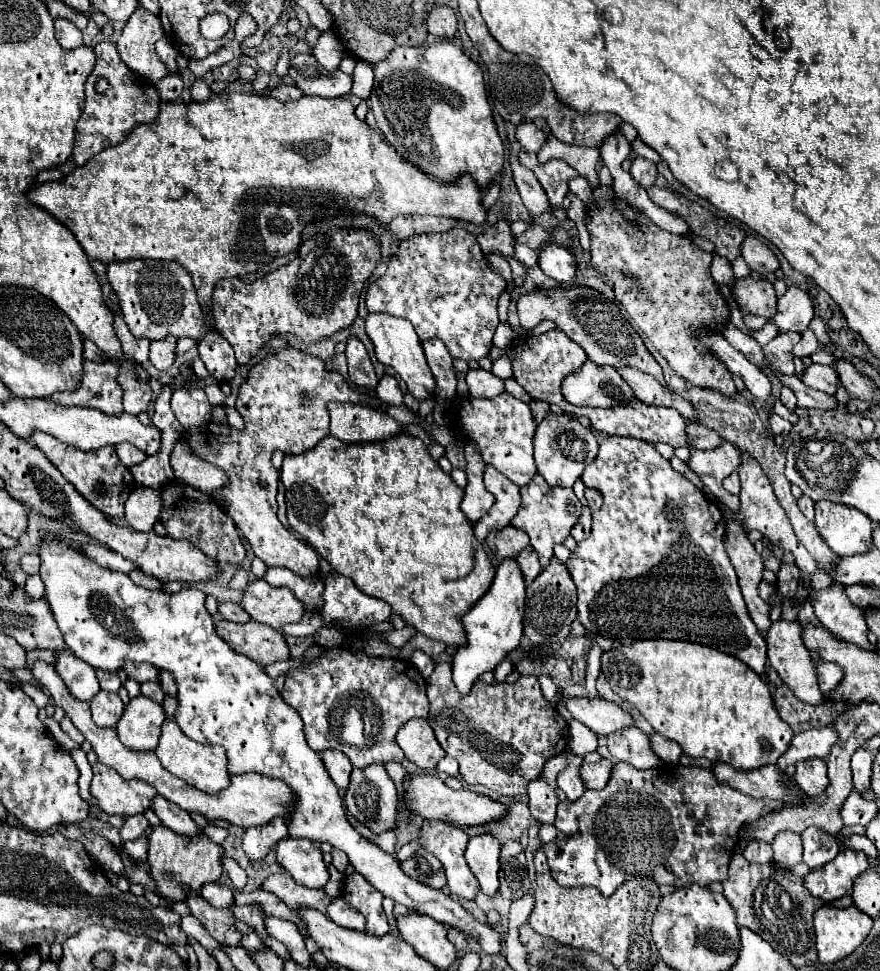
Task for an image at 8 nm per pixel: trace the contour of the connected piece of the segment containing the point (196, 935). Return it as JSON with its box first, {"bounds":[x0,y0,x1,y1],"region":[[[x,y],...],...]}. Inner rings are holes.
{"bounds":[179,915,219,951],"region":[[[183,915],[179,927],[181,927],[181,931],[183,931],[187,937],[199,941],[207,951],[213,951],[213,949],[219,947],[219,945],[215,943],[215,939],[203,929],[203,925],[201,925],[193,915]]]}

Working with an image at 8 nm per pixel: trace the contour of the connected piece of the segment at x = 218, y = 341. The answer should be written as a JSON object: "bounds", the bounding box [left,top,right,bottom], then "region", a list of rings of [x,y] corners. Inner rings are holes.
{"bounds":[199,331,237,381],"region":[[[209,331],[199,341],[199,357],[207,365],[209,373],[217,377],[217,381],[231,381],[235,377],[237,361],[233,349],[217,331]]]}

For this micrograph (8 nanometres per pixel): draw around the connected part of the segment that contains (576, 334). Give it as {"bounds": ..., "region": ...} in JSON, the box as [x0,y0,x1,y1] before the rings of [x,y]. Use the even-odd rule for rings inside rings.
{"bounds":[517,285,699,423],"region":[[[583,285],[573,287],[573,289],[557,287],[557,289],[551,289],[551,293],[545,289],[533,289],[533,291],[519,295],[517,313],[519,313],[523,329],[531,329],[545,319],[553,321],[557,325],[557,329],[561,329],[569,339],[573,339],[575,343],[579,343],[585,349],[587,357],[593,363],[615,367],[617,373],[625,379],[625,383],[633,389],[635,397],[641,399],[643,403],[673,407],[681,413],[683,419],[699,423],[697,413],[693,411],[693,405],[689,405],[683,397],[669,391],[659,363],[647,351],[647,347],[643,345],[637,331],[625,321],[619,307],[613,301],[609,301],[607,297],[603,297],[599,291],[595,291],[591,287],[583,287]]]}

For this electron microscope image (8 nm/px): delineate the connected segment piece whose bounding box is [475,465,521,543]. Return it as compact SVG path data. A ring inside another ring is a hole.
M485 465L483 481L485 481L485 487L495 495L495 505L475 525L475 537L479 543L485 543L485 537L489 531L507 527L521 505L519 487L515 483L511 483L509 479L505 479L505 475L501 475L497 469Z

